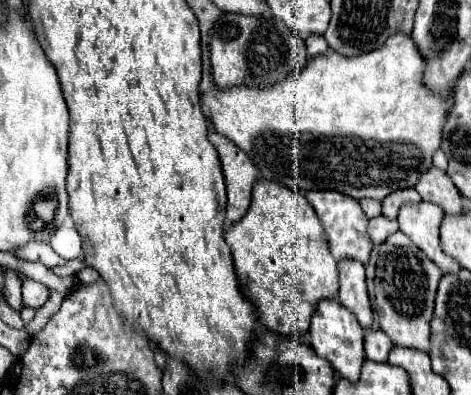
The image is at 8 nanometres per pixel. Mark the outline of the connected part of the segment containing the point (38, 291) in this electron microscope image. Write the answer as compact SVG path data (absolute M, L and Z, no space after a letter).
M27 278L23 280L23 306L41 308L49 300L49 288Z

